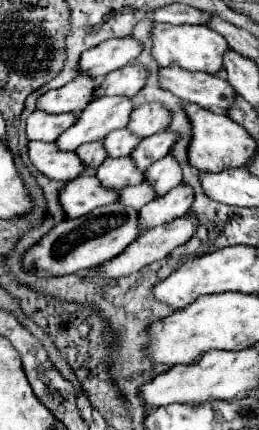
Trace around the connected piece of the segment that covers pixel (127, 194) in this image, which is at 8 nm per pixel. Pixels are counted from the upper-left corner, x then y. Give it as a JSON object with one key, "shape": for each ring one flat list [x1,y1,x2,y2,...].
{"shape":[[136,184,118,190,118,202,122,206,132,206,134,210,140,210,150,200,154,200,154,190,148,184]]}

